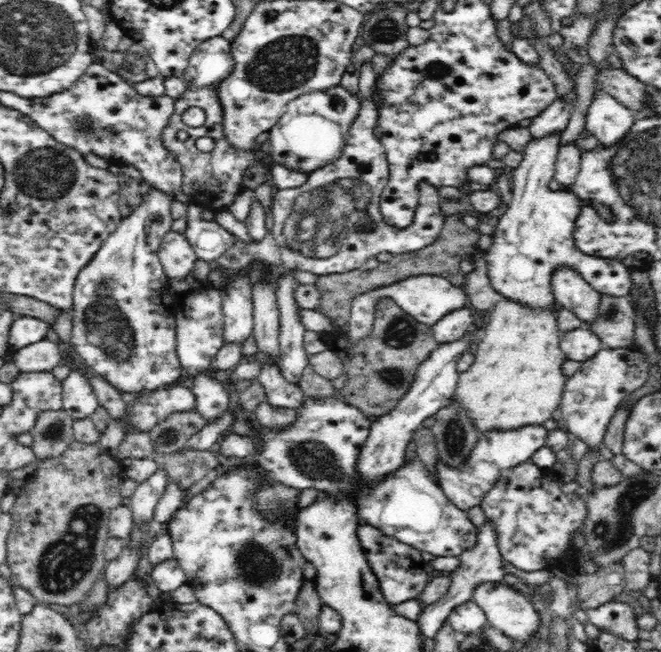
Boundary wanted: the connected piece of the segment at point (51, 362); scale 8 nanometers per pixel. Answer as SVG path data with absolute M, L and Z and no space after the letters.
M48 338L13 351L13 363L19 372L44 372L62 364L65 356L73 356L72 348L61 342L50 342Z

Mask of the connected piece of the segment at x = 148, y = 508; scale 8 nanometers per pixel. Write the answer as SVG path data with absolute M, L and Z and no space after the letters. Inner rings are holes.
M158 467L150 478L138 483L134 494L130 496L129 505L132 509L134 524L153 520L155 506L159 503L169 481L170 478L167 476L166 471L162 467Z

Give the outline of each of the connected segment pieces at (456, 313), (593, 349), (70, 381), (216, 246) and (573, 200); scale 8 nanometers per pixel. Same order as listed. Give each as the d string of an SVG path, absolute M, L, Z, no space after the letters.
M468 307L458 308L443 316L431 326L433 338L440 344L456 342L471 330L472 312Z
M585 325L561 334L561 350L570 360L584 362L604 349L599 336Z
M77 370L61 382L63 409L75 420L91 417L99 406L92 385Z
M193 203L188 204L188 220L183 235L189 245L194 248L195 255L204 262L220 259L226 250L238 239L233 233L226 231L216 221L206 221L201 218L205 209Z
M555 133L545 138L533 139L526 146L522 161L518 167L513 169L512 201L498 213L499 219L493 233L492 245L489 250L483 252L483 259L487 266L487 275L491 287L496 292L499 292L501 296L534 310L553 309L555 296L552 295L550 278L562 266L573 268L600 294L628 296L632 289L632 279L630 279L632 270L626 265L622 264L618 259L588 256L580 252L575 245L573 237L576 228L575 222L581 214L581 209L587 203L570 191L553 191L548 187L548 183L552 180L555 173L557 154L560 149L560 138L562 138L562 133Z

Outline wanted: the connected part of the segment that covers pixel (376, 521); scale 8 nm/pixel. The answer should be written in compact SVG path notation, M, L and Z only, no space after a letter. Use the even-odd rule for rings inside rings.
M304 398L304 402L296 408L298 411L298 418L296 418L296 422L294 424L290 424L288 428L269 428L262 427L259 432L259 436L261 436L262 440L262 451L256 454L257 463L262 467L268 476L272 478L275 482L282 483L287 487L292 487L294 489L298 489L299 492L304 490L305 488L316 488L318 490L322 490L326 492L328 495L346 495L352 504L356 505L356 514L360 517L363 523L372 525L376 527L378 530L382 531L386 536L394 537L399 542L403 544L408 544L416 548L418 551L427 552L434 557L460 557L466 550L471 550L474 545L477 544L477 532L478 529L474 527L474 524L468 519L468 513L466 510L462 510L458 508L446 495L445 492L440 488L440 485L437 481L432 477L432 474L429 470L422 464L422 461L417 456L413 461L404 460L404 464L392 474L392 476L386 476L386 478L382 478L380 482L374 482L374 484L369 484L369 482L363 482L363 480L359 480L359 474L357 474L356 470L356 461L359 457L361 444L364 444L366 437L369 435L369 430L371 424L373 423L372 418L366 413L362 412L359 408L356 408L352 404L348 404L344 401L343 398Z

